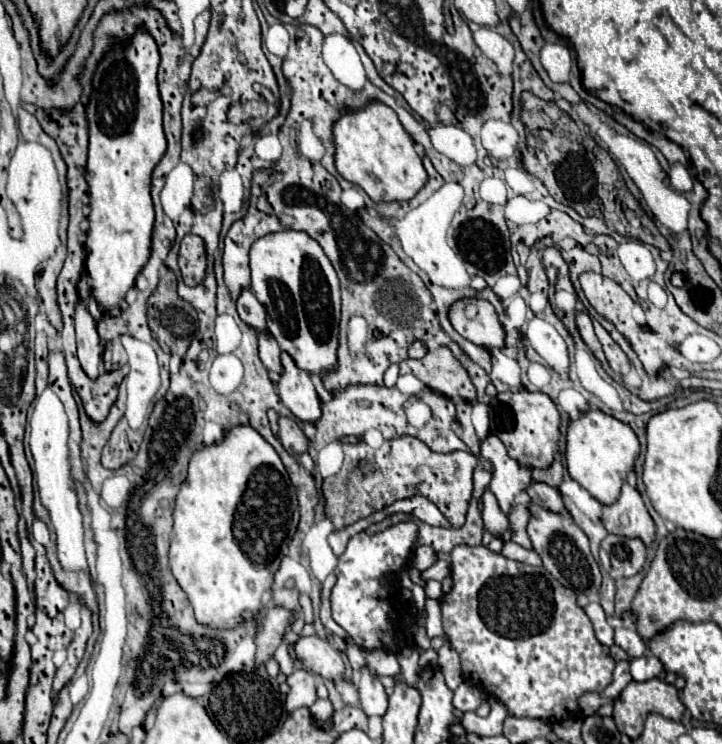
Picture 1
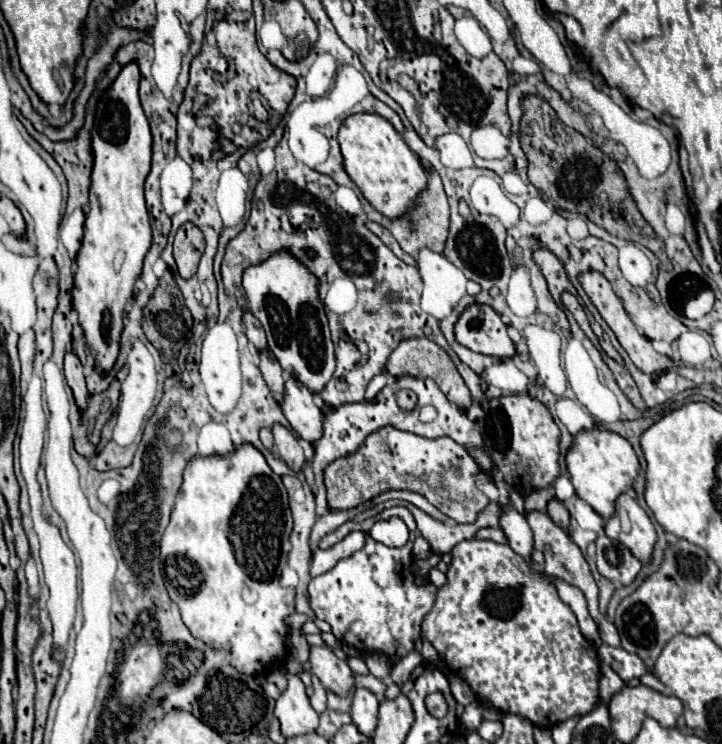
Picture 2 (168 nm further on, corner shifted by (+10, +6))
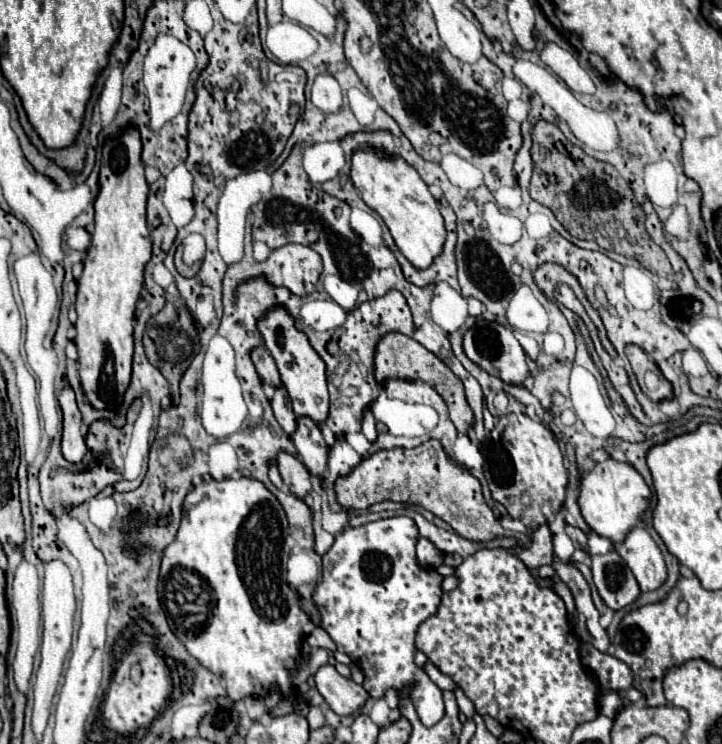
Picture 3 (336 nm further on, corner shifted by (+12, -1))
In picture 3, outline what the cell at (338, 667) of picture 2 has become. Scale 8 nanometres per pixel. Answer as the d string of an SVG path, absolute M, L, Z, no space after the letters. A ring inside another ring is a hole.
M322 665L314 673L316 689L330 705L330 709L338 715L354 715L366 703L368 693L362 685L354 683L348 677L342 677L334 665Z

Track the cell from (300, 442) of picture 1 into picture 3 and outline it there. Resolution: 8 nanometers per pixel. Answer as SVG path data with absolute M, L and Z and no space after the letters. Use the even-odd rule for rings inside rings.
M280 451L278 457L276 457L276 463L278 463L278 469L280 469L280 475L284 479L284 485L298 497L306 497L306 493L312 489L312 481L310 481L310 473L308 469L304 467L304 463L286 453L286 451Z

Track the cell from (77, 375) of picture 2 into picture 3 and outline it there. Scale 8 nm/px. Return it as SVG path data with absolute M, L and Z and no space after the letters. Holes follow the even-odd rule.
M66 383L60 391L60 407L64 413L64 435L62 435L62 453L70 463L80 463L86 453L86 441L84 441L84 425L82 425L82 413L76 405L74 389Z

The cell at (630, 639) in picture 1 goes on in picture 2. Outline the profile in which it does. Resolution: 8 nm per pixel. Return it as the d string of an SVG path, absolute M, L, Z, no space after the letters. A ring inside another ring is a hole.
M530 512L530 514L528 514L528 524L530 524L532 532L534 532L534 548L538 548L538 550L544 552L544 558L546 558L544 572L546 572L548 576L562 578L562 580L566 580L568 584L580 588L580 590L584 592L586 600L588 600L588 612L590 612L590 616L594 618L594 622L596 622L596 626L598 626L600 638L602 638L606 644L610 644L610 646L620 646L620 638L618 638L618 632L616 632L614 624L608 622L606 616L602 616L600 610L598 610L598 586L596 586L596 582L594 582L594 578L592 578L592 574L590 574L588 562L584 560L580 548L570 540L570 536L568 536L562 528L558 528L558 526L550 520L548 514Z

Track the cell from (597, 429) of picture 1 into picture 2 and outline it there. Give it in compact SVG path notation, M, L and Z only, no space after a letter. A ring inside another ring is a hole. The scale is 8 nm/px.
M598 428L590 432L584 430L574 438L574 446L566 454L566 462L576 494L604 518L614 514L614 500L620 494L632 490L632 484L640 470L640 460L634 448L630 446L630 442L614 432L598 430Z

